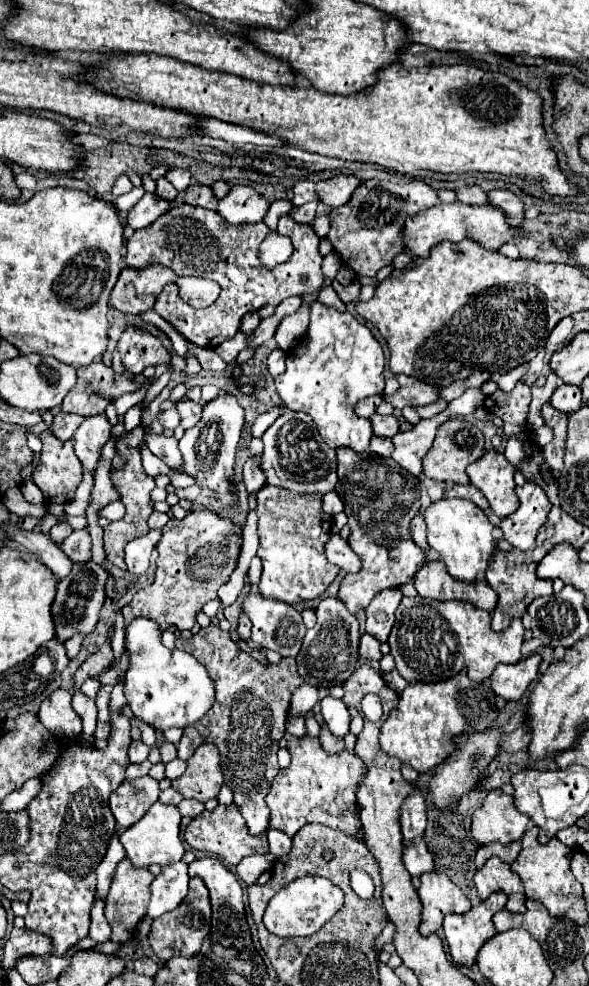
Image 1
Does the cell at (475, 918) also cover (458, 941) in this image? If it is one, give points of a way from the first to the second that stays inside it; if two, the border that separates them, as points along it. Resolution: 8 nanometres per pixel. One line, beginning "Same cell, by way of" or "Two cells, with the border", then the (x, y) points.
Same cell, by way of (457, 941)

